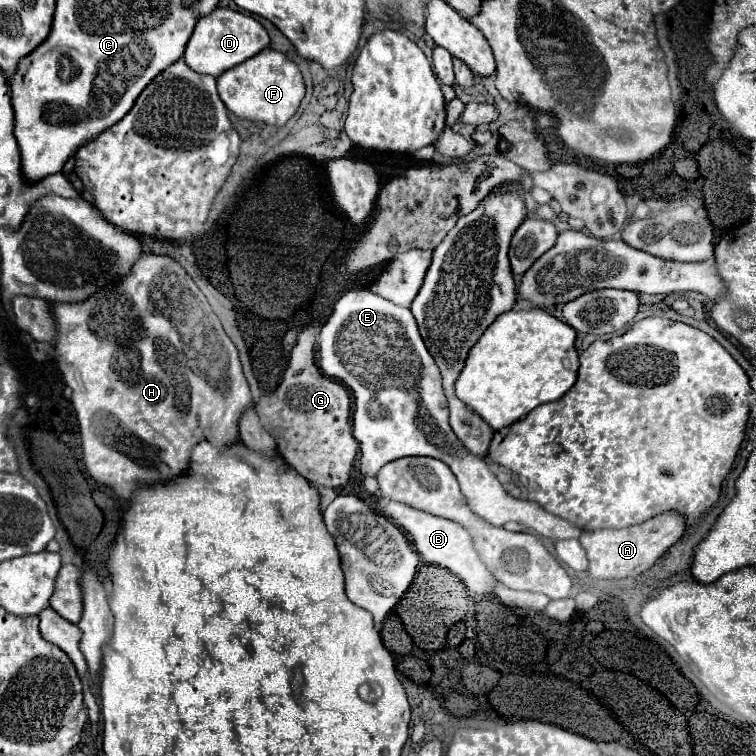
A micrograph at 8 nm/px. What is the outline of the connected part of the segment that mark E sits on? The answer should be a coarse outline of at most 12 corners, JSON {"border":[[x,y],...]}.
{"border":[[342,295],[320,369],[356,397],[360,471],[444,461],[474,515],[578,539],[510,497],[448,425],[440,371],[406,307]]}

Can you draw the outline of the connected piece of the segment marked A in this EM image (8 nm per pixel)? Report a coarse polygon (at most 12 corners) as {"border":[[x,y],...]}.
{"border":[[660,513],[626,529],[582,533],[592,579],[636,577],[686,521]]}

